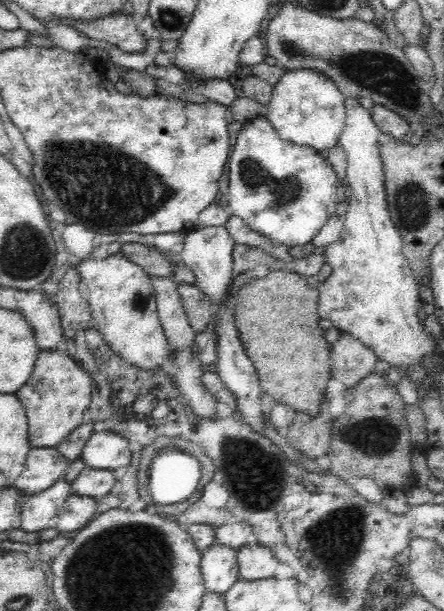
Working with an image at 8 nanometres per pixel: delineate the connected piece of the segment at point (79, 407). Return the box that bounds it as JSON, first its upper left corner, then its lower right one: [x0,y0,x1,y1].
[17,348,92,449]

